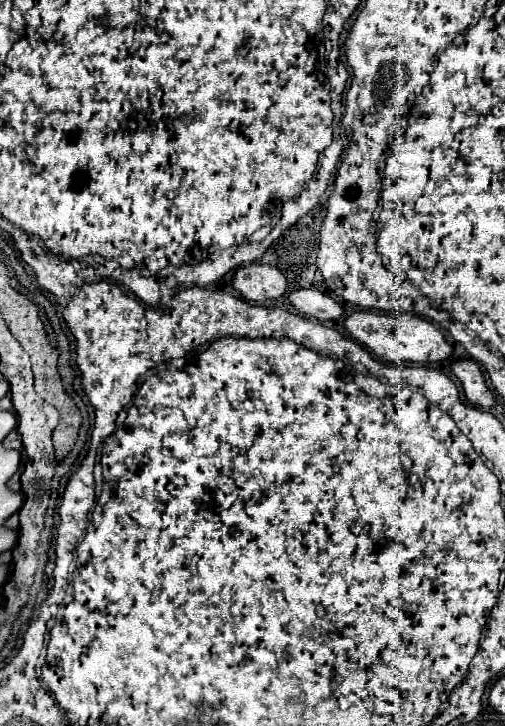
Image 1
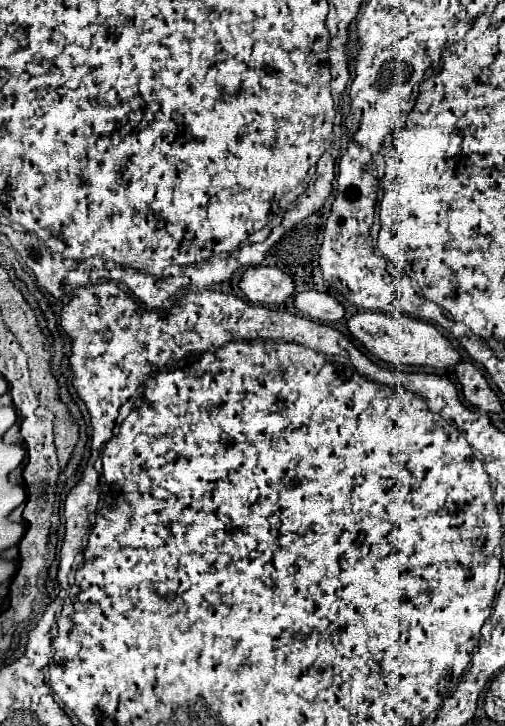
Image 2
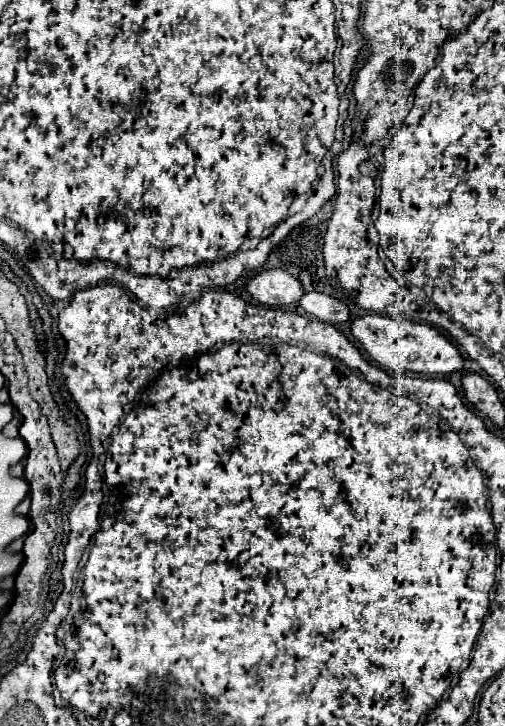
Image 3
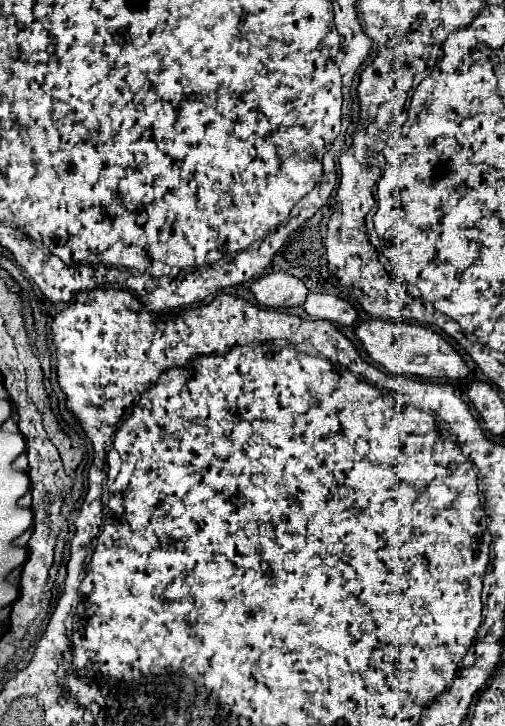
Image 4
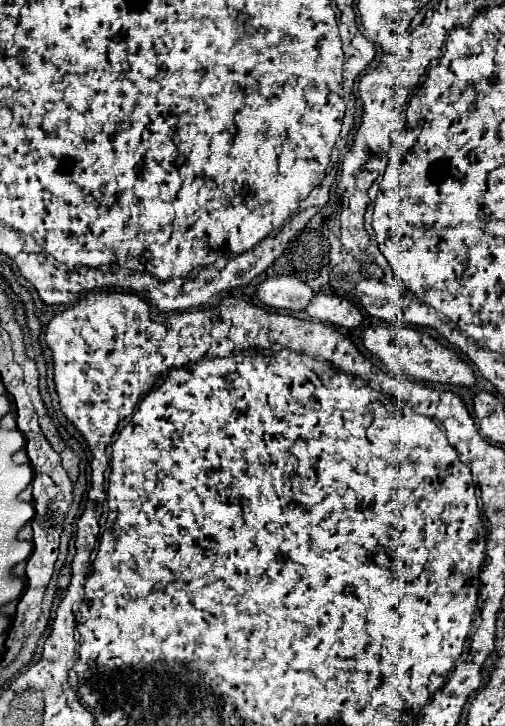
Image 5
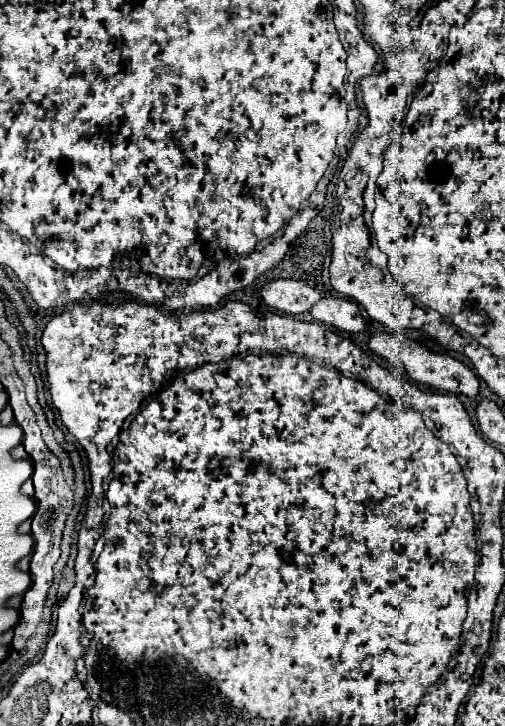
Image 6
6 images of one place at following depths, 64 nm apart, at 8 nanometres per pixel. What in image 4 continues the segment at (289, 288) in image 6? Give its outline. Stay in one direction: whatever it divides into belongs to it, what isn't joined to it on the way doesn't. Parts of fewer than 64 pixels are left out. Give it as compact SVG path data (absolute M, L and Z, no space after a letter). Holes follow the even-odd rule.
M270 272L270 274L260 276L252 284L252 292L256 300L268 308L302 306L308 294L302 280L286 272Z

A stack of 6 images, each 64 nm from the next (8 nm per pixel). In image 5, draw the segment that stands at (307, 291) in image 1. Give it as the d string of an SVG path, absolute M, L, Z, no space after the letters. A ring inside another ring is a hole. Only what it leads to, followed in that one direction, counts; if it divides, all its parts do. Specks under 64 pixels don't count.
M316 294L310 300L306 312L316 320L322 320L334 326L344 326L344 328L356 328L362 322L360 310L350 300L340 296Z

